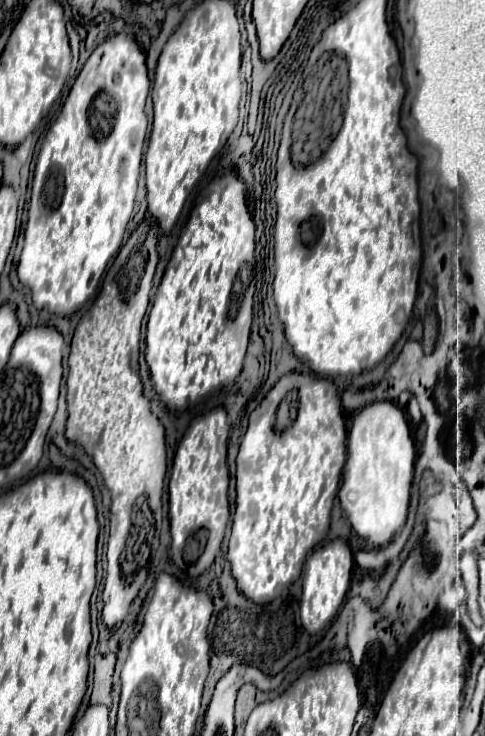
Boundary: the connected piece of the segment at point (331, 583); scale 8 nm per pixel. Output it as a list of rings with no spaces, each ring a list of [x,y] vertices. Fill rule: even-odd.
[[[332,540],[326,542],[322,548],[314,550],[302,572],[302,602],[300,602],[300,614],[302,614],[302,626],[310,634],[320,634],[330,628],[330,624],[336,620],[344,600],[346,592],[350,590],[350,578],[352,578],[352,564],[354,556],[350,546],[344,540]]]

